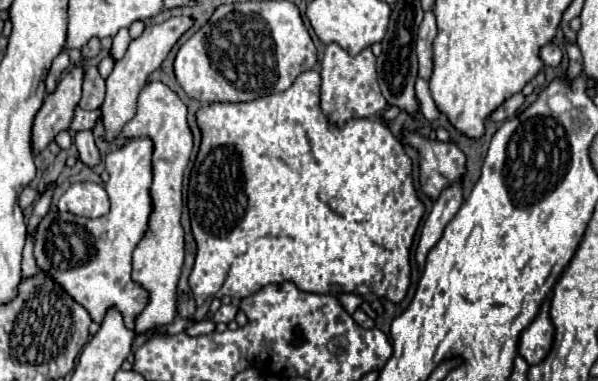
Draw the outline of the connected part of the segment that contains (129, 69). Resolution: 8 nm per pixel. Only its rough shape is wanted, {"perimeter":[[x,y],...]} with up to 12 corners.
{"perimeter":[[168,18],[134,38],[106,78],[106,140],[136,114],[148,76],[190,30]]}

